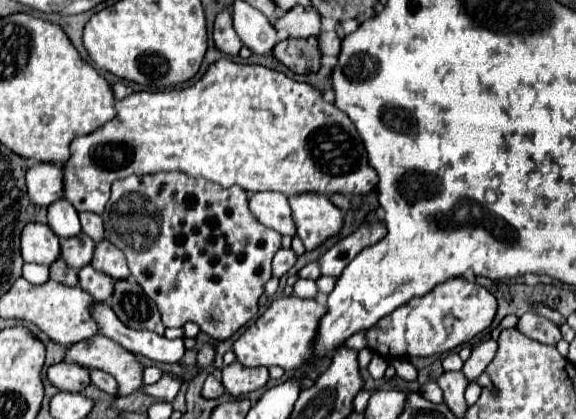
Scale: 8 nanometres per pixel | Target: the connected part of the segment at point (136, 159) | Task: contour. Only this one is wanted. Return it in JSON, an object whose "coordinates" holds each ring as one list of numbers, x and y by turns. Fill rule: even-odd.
{"coordinates":[[219,59,215,63,211,63,205,71,205,75,193,83,191,87,185,89,167,89,167,91,135,91,131,95,127,95,125,99,115,103,117,115,115,119,111,119,109,123,105,123,103,127,95,129,91,135,85,137,77,137,71,141,71,157,63,167,63,197,77,209,77,211,91,211,91,213,103,213,107,201,109,201,109,193,111,193,111,183,115,179,125,179,129,175,149,175,149,173,161,173,161,171,181,171,189,177,203,177,207,181,219,183,221,187,231,187,231,185,239,185,241,189,255,193,255,191,279,191,285,195,299,195,299,193,323,193,323,195,331,195,331,193,369,193,375,189,377,185,377,173,369,167,367,163,367,153,363,149,363,143,353,127,353,123,349,121,349,117,345,113,341,113,335,105,325,103,321,93,317,89,313,89,307,83,297,83,293,79,289,79,287,75,267,69,263,65,241,65,241,63,233,63,227,59]]}

